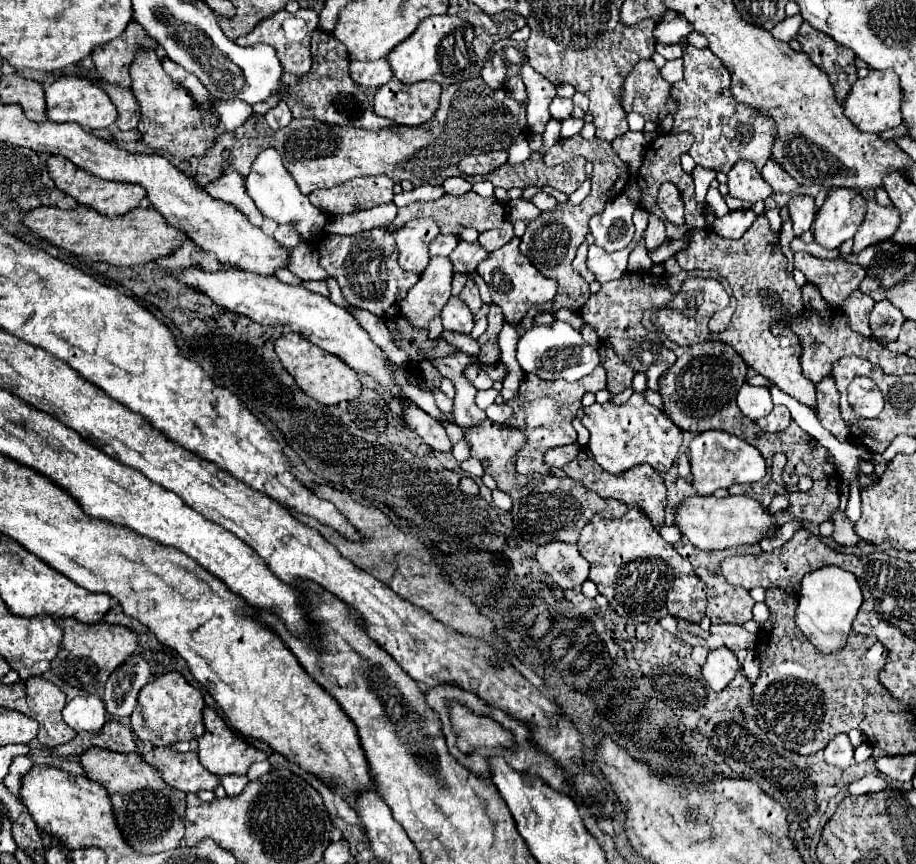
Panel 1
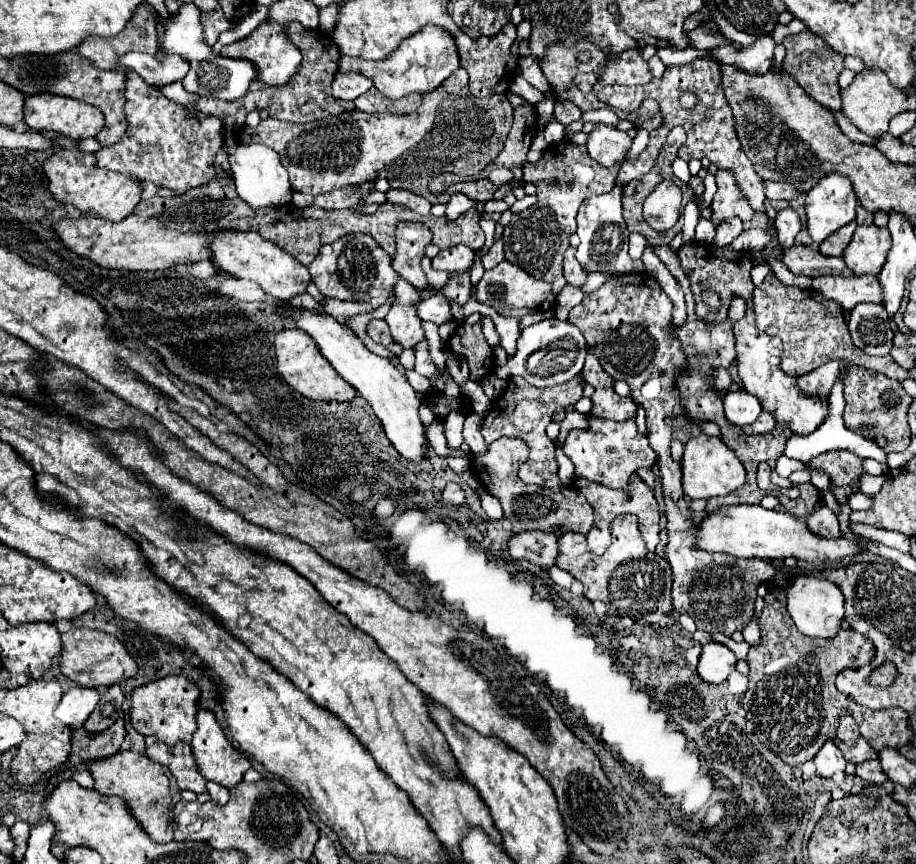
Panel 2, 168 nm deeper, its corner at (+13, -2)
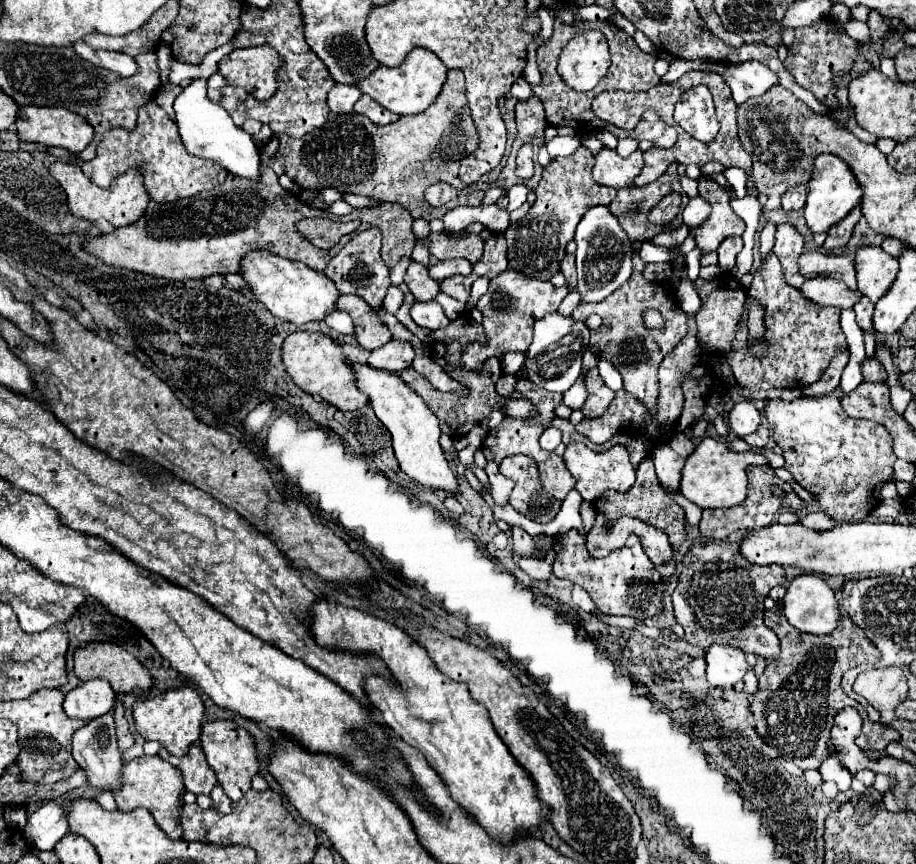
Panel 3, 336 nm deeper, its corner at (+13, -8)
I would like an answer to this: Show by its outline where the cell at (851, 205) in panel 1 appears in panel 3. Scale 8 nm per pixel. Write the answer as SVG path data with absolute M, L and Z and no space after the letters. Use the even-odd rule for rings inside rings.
M833 154L817 156L813 176L807 186L807 204L805 204L805 220L811 232L813 234L829 232L831 226L841 222L855 206L859 206L861 194L863 194L861 186L857 184L853 172L841 158L835 158Z

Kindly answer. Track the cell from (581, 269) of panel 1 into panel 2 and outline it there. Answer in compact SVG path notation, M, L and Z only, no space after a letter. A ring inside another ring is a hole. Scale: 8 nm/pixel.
M569 247L569 250L565 252L565 260L563 260L563 274L565 274L565 280L573 286L581 286L587 278L587 274L581 270L579 262L575 256L576 248Z

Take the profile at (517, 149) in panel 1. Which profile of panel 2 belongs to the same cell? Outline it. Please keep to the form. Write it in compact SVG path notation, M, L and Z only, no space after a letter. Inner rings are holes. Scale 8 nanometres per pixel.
M497 168L489 174L489 180L495 184L495 186L505 186L511 182L511 172L507 168Z

